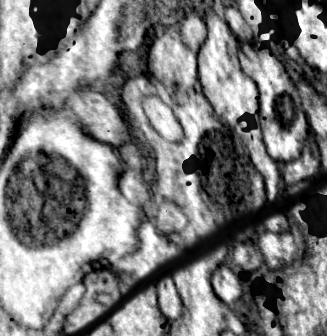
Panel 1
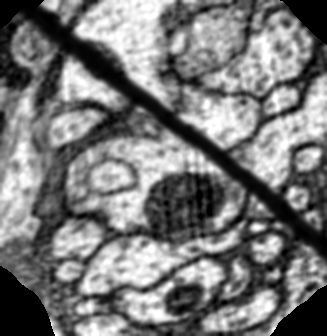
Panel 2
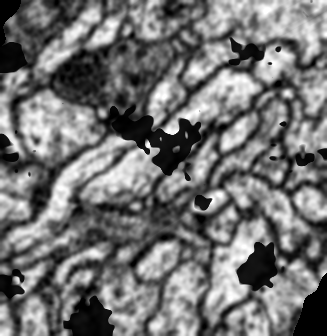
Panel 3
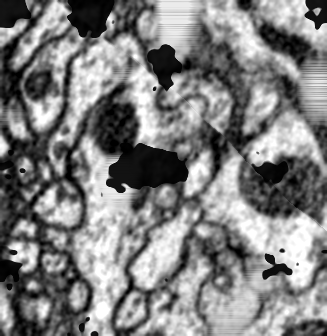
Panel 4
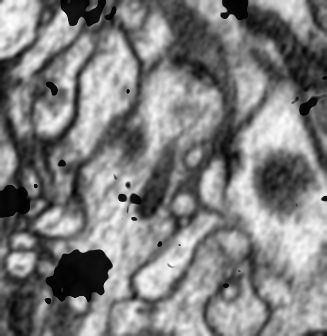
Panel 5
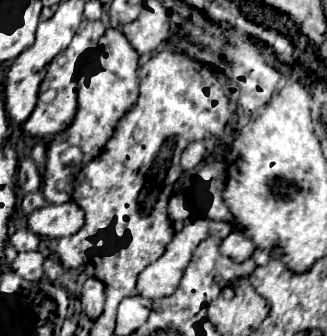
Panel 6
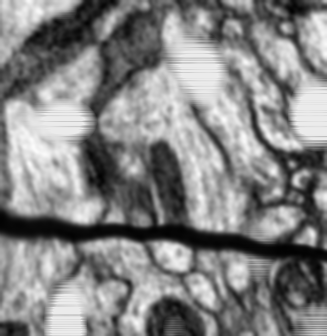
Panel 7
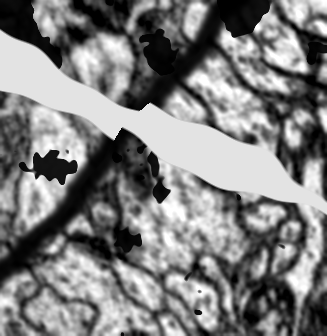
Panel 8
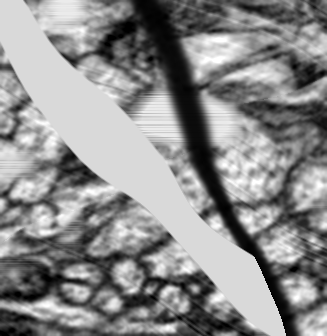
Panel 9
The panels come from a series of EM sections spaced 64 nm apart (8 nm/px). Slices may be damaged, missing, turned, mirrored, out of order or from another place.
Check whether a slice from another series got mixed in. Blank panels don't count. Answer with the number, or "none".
3

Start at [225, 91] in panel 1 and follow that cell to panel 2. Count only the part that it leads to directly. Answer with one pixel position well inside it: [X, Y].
[137, 260]

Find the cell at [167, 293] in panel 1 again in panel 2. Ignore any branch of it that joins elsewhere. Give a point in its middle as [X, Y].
[286, 96]

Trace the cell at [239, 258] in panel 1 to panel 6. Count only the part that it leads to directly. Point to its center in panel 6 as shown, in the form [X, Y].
[52, 270]

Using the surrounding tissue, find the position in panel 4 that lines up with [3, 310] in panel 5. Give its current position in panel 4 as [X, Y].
[8, 312]

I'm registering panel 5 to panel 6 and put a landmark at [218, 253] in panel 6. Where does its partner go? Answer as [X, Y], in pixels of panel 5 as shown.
[221, 250]

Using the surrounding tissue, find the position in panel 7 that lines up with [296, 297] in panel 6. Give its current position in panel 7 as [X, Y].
[25, 286]

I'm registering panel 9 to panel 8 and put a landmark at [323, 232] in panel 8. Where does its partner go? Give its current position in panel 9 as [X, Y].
[104, 330]

